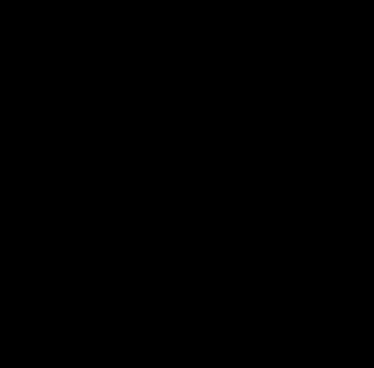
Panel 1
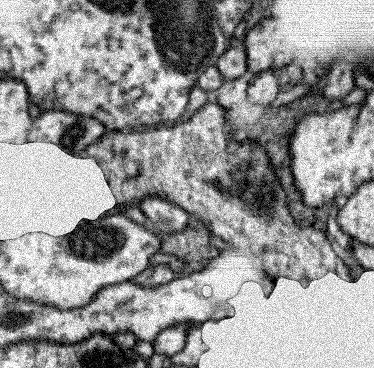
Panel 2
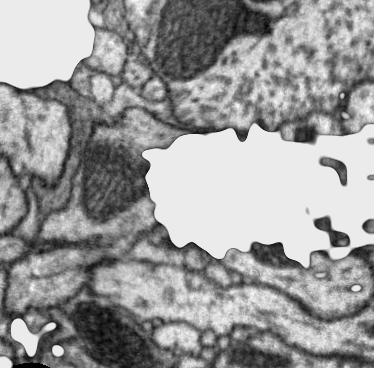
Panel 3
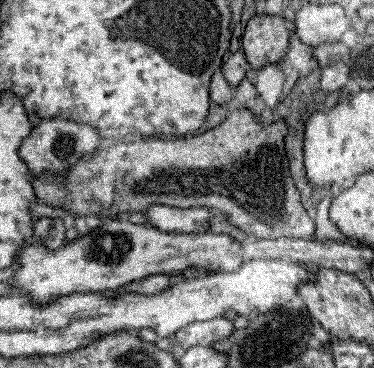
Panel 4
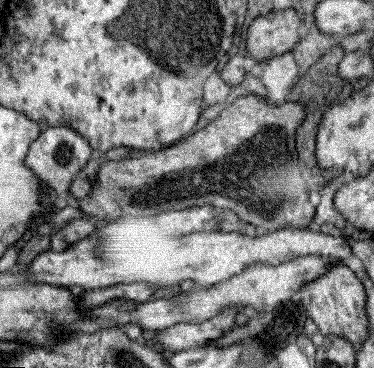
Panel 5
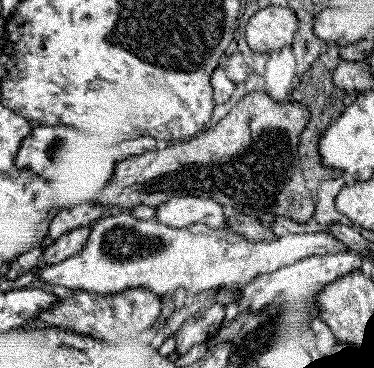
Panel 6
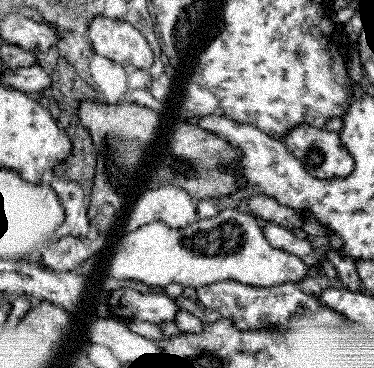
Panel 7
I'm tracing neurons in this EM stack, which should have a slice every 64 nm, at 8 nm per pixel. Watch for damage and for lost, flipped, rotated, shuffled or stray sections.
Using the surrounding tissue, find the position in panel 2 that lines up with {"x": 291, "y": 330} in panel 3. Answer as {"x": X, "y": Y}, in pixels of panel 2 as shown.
{"x": 84, "y": 326}

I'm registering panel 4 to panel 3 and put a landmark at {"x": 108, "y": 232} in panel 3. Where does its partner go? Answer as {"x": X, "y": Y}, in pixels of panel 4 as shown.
{"x": 268, "y": 234}

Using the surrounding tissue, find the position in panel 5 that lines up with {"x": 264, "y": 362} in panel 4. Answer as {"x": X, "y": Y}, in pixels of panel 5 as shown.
{"x": 264, "y": 361}

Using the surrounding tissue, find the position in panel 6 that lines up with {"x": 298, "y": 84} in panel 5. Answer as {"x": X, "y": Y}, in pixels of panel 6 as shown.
{"x": 293, "y": 90}

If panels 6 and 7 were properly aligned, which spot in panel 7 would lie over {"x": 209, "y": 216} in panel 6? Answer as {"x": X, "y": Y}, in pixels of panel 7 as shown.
{"x": 150, "y": 214}

